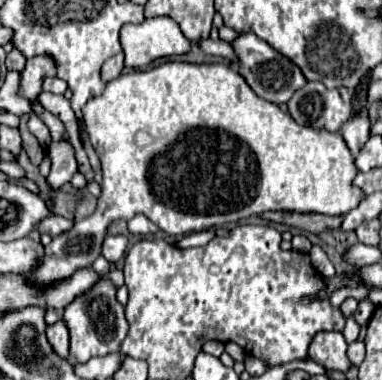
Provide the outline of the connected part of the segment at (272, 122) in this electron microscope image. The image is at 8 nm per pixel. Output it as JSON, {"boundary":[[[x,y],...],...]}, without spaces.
{"boundary":[[[175,61],[149,71],[123,73],[109,81],[99,97],[83,105],[83,119],[103,167],[97,211],[45,247],[43,265],[31,273],[41,285],[67,279],[77,269],[89,267],[101,255],[101,243],[113,219],[131,219],[143,213],[165,233],[187,235],[265,211],[345,215],[365,199],[365,193],[353,185],[357,167],[339,133],[297,125],[279,105],[255,95],[243,75],[227,63],[191,65]]]}

